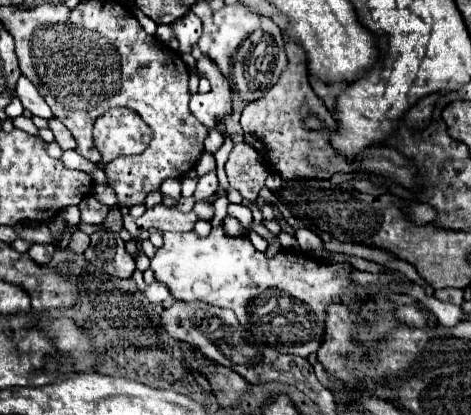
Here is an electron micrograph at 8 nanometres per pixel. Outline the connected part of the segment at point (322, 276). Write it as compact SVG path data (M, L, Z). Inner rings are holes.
M214 226L206 238L196 236L194 232L174 234L164 232L164 244L156 250L156 256L150 260L150 268L158 282L164 282L170 288L170 294L182 302L204 302L220 308L234 310L242 328L260 344L276 348L278 352L296 354L308 358L312 352L318 352L324 340L326 328L326 308L336 304L336 296L352 292L354 284L350 274L354 266L348 262L320 262L304 258L294 252L278 252L274 258L266 258L258 252L248 238L230 238L224 234L222 226Z

